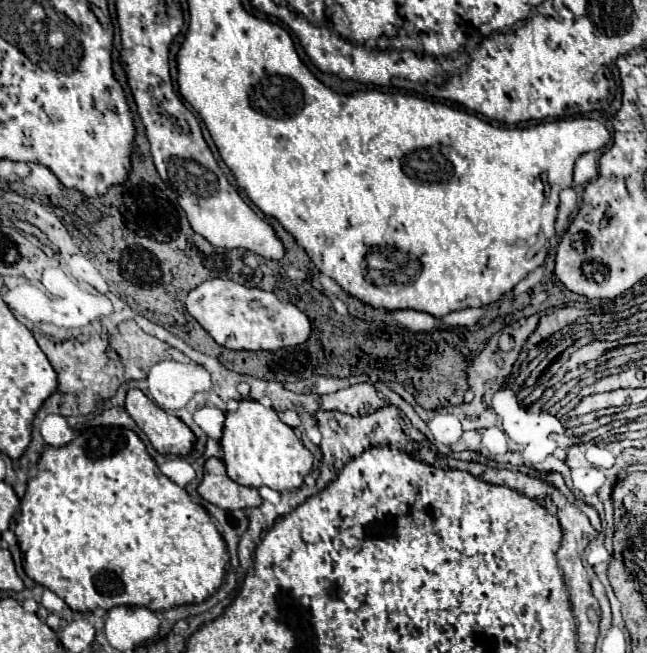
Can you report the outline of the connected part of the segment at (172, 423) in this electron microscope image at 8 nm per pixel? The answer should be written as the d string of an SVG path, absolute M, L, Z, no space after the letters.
M130 389L126 395L126 411L136 425L146 433L148 441L158 453L164 455L190 455L196 435L178 417L162 411L142 391Z

